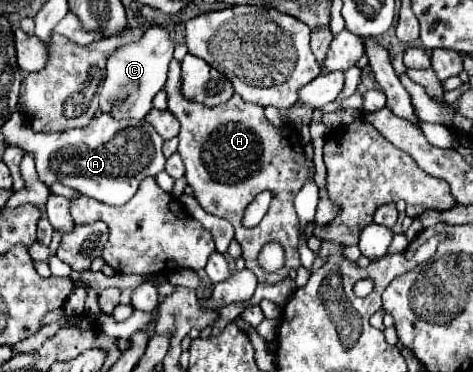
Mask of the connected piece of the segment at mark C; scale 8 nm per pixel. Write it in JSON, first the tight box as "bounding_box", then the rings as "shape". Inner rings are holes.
{"bounding_box":[100,26,176,120],"shape":[[[150,26],[140,42],[116,50],[106,64],[106,80],[100,90],[100,110],[114,118],[142,120],[152,110],[152,98],[164,88],[174,46],[176,44],[170,42],[168,34],[160,26]]]}

